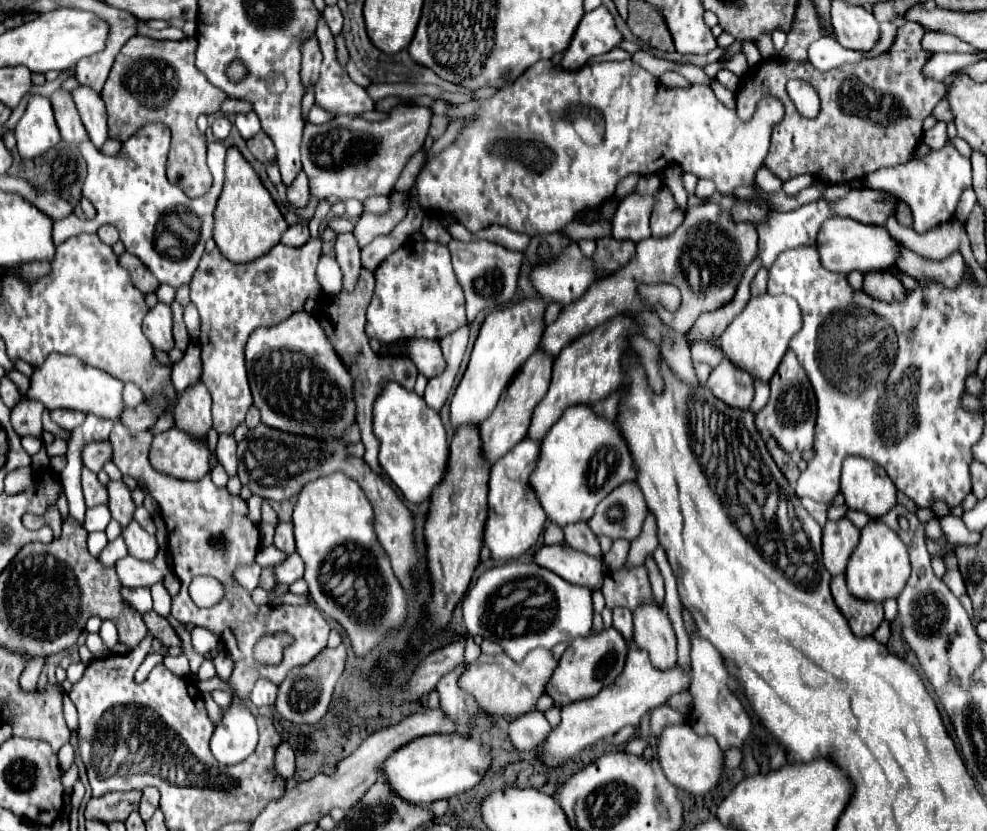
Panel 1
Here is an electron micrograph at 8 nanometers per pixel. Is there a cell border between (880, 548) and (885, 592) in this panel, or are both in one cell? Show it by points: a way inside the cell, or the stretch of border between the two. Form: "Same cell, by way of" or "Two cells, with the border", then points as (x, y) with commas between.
Same cell, by way of (885, 570)

